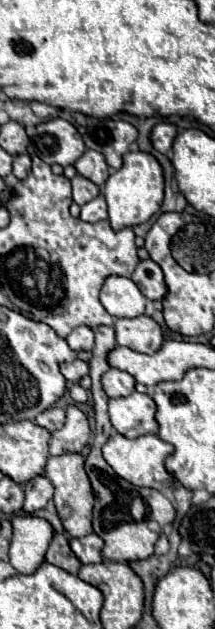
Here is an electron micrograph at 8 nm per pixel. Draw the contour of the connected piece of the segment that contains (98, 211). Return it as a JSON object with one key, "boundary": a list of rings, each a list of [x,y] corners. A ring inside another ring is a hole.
{"boundary":[[[99,194],[95,200],[91,200],[85,206],[81,206],[81,216],[79,218],[83,222],[99,222],[99,220],[105,220],[107,218],[105,198]]]}

